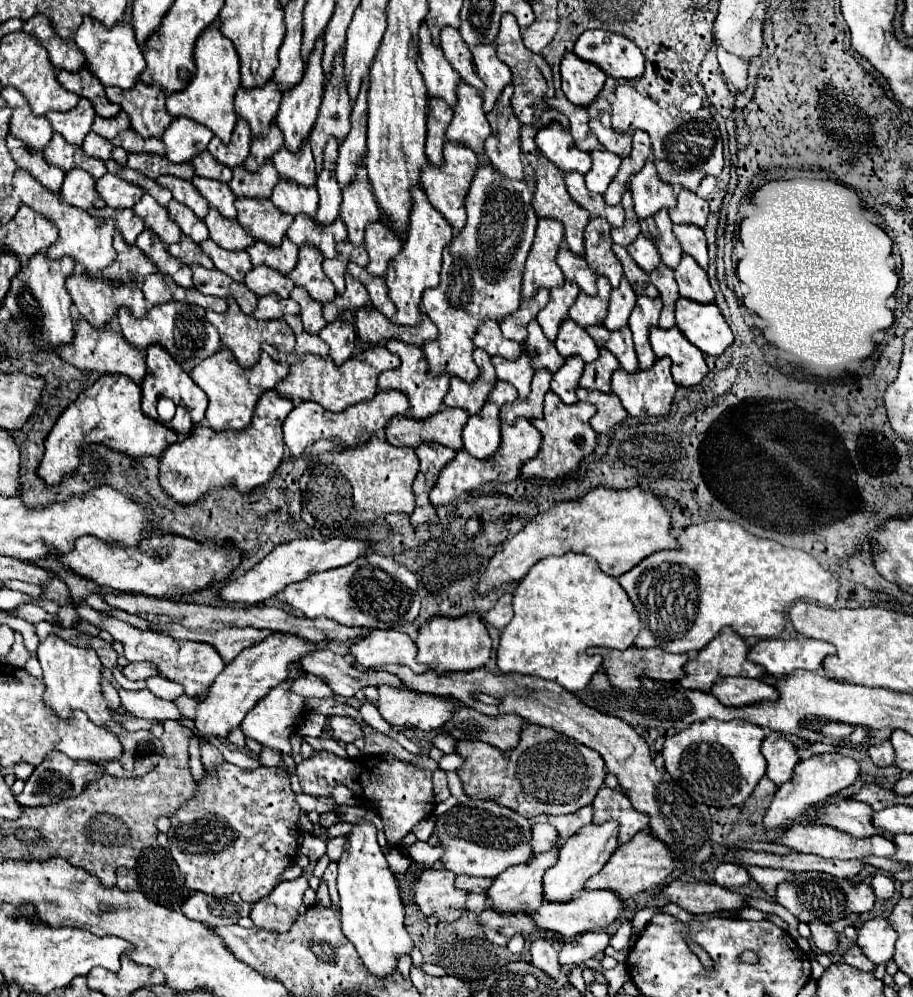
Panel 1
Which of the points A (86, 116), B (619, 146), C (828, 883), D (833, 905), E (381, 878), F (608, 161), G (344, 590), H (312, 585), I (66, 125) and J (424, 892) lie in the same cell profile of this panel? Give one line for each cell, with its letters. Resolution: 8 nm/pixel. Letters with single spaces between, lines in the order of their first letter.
A I
B
C D
E
F
G H
J

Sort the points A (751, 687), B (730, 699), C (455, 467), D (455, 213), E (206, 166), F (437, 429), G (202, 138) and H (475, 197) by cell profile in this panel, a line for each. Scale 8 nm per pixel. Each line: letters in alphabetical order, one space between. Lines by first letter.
A B
C
D
E
F
G
H

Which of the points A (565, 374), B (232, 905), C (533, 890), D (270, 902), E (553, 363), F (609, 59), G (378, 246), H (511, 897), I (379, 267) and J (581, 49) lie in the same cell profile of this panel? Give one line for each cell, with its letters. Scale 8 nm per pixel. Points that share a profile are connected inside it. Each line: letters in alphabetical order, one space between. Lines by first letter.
A
B
C H
D
E
F J
G I

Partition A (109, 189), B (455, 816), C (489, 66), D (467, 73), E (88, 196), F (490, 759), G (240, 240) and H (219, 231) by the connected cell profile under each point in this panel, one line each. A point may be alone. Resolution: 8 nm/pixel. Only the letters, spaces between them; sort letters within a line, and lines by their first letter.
A
B
C
D
E
F
G H

